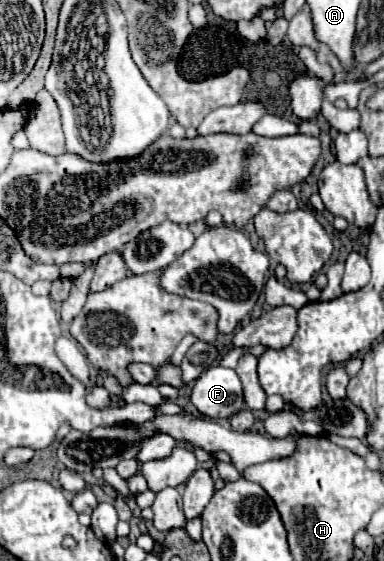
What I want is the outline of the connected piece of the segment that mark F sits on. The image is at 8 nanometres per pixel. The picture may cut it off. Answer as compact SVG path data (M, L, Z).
M213 366L195 380L189 400L203 416L229 418L243 408L241 380L231 368Z

